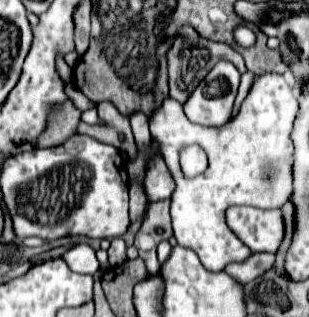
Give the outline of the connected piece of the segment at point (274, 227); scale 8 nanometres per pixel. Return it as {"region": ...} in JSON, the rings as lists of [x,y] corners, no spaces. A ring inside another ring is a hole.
{"region":[[[230,207],[228,227],[256,253],[276,253],[284,239],[284,215],[280,209],[264,211],[254,207]]]}

